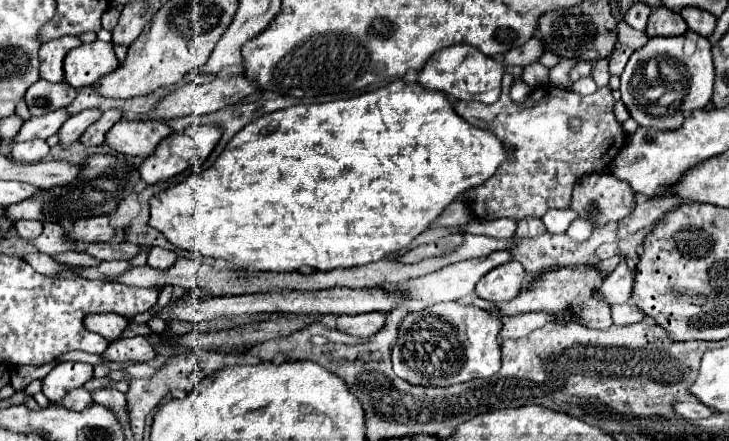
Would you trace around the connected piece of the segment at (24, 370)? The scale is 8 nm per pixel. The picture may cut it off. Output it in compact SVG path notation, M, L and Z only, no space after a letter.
M53 361L40 367L31 365L13 367L10 383L16 391L21 391L32 381L43 379L57 364L59 364L58 361Z

